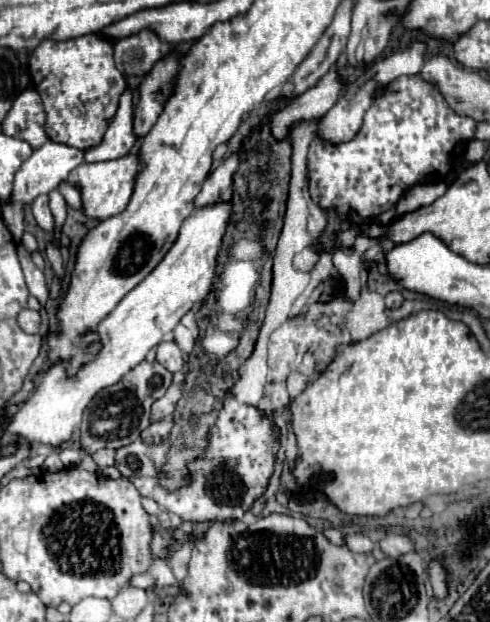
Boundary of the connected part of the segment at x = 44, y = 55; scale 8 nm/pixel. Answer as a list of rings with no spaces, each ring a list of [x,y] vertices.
[[[85,34],[83,38],[71,38],[65,42],[43,40],[33,50],[29,68],[43,100],[45,132],[49,140],[79,150],[99,146],[119,108],[119,96],[129,88],[125,76],[115,68],[113,44],[97,34]]]

